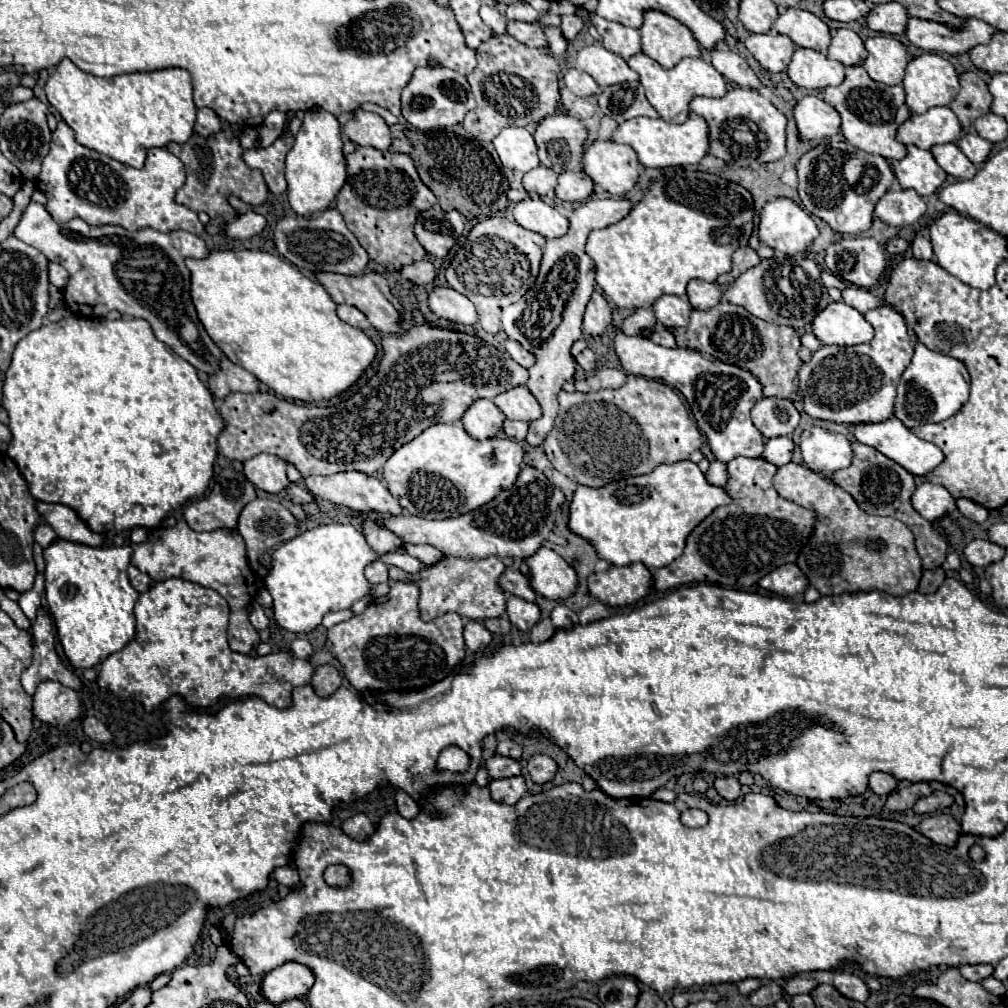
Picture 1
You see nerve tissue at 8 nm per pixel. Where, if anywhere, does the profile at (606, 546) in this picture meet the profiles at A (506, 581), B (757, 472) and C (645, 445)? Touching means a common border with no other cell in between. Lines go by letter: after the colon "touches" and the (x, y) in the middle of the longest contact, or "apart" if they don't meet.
A: apart
B: touches (695, 526)
C: touches (631, 476)

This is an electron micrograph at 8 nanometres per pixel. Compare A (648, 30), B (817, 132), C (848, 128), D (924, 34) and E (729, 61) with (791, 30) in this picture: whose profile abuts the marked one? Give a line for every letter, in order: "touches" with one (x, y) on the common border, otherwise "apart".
A: apart
B: apart
C: apart
D: apart
E: apart

